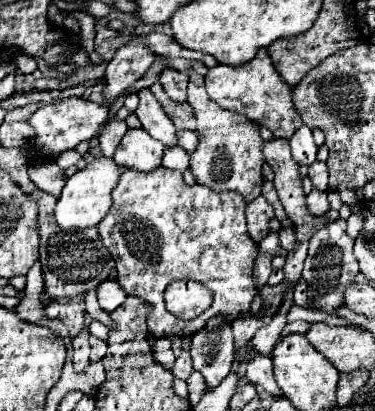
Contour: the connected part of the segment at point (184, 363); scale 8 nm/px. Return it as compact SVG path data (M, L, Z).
M182 350L182 354L176 358L176 362L174 362L174 368L172 368L172 374L176 376L176 378L180 378L180 380L186 380L188 376L190 376L190 372L192 372L194 368L192 368L192 360L190 360L190 354L188 354L188 350Z

